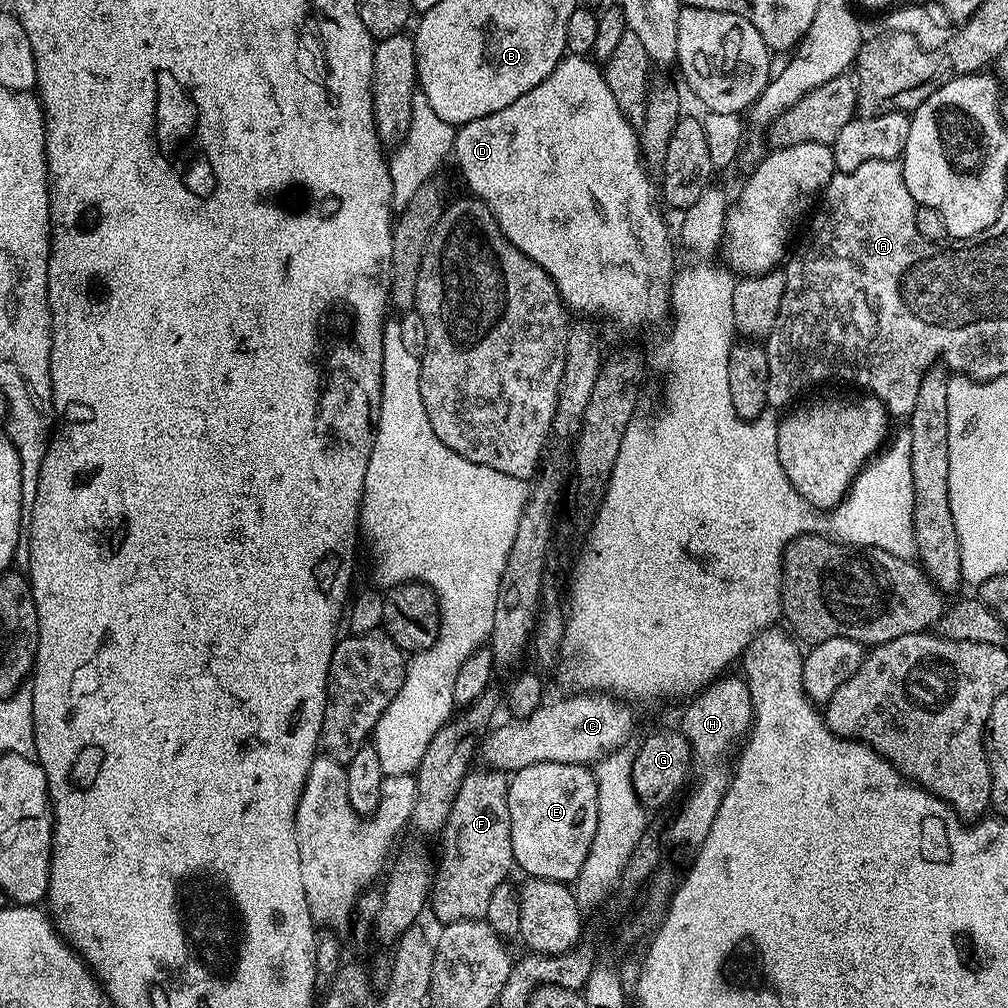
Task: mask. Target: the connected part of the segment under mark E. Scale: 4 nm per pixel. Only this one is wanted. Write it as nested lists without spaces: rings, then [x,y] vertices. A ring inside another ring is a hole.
[[[538,762],[534,766],[526,766],[515,772],[508,781],[508,805],[510,806],[510,842],[512,843],[512,858],[515,867],[521,868],[525,872],[523,875],[528,878],[561,882],[575,881],[582,866],[588,862],[590,846],[594,842],[594,830],[598,830],[598,782],[595,771],[583,764],[563,764],[562,762]]]

